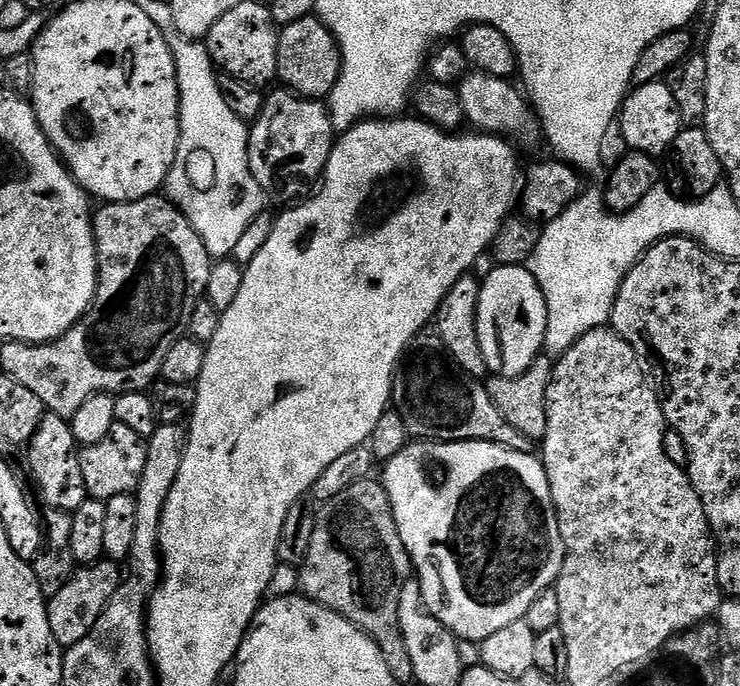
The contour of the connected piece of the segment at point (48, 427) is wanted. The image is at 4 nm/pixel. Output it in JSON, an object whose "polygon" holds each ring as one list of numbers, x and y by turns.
{"polygon":[[46,414,38,426,36,433,26,445,28,451,28,468,32,471,32,476,36,479,36,484,40,487,40,496,53,508,56,514,71,514,82,506,84,500,89,499,86,490,86,482,82,482,82,466,80,465,80,448,76,443,72,433,72,425,61,416]]}

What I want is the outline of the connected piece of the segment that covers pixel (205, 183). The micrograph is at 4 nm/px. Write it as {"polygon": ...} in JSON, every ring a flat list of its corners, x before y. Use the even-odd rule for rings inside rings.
{"polygon":[[175,30,165,31,164,37,172,51,180,91,180,137,168,175,166,196,196,227,208,255,228,258,256,216,255,202,248,196,240,196,236,187,241,184,253,194,260,191,248,161,249,125,226,106,207,43,189,40],[228,200,232,200,232,204,228,204]]}

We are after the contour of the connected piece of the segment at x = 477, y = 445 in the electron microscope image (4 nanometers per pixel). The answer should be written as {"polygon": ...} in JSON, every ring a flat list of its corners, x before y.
{"polygon":[[459,440,453,444,412,442,383,465,382,483,392,503,398,534,412,560,414,576,419,583,420,593,424,595,424,606,461,640,479,642,490,638,490,634,496,633,497,630,502,630,502,626,510,626,510,622,523,620,524,615,530,610,530,602,534,602,538,594,549,591,560,577,564,561,564,543,562,534,558,530,558,518,554,510,546,470,543,463,537,457,535,460,534,457,532,452,515,452,481,440]]}

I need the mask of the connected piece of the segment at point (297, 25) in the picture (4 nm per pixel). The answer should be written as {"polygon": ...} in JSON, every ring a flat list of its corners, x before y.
{"polygon":[[309,14,300,21,290,22,279,29,278,70,279,83,287,91,305,96,307,100,323,101,334,90,340,72,340,50,331,30,315,15]]}

